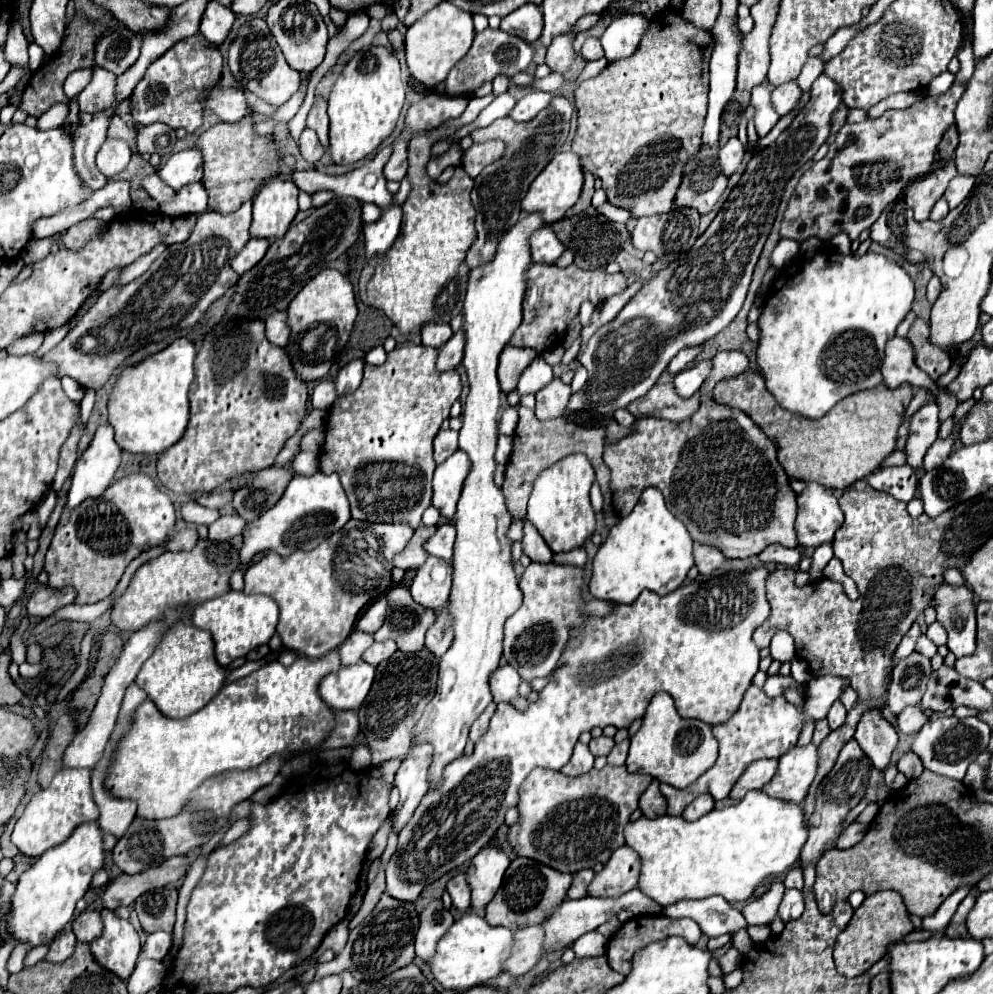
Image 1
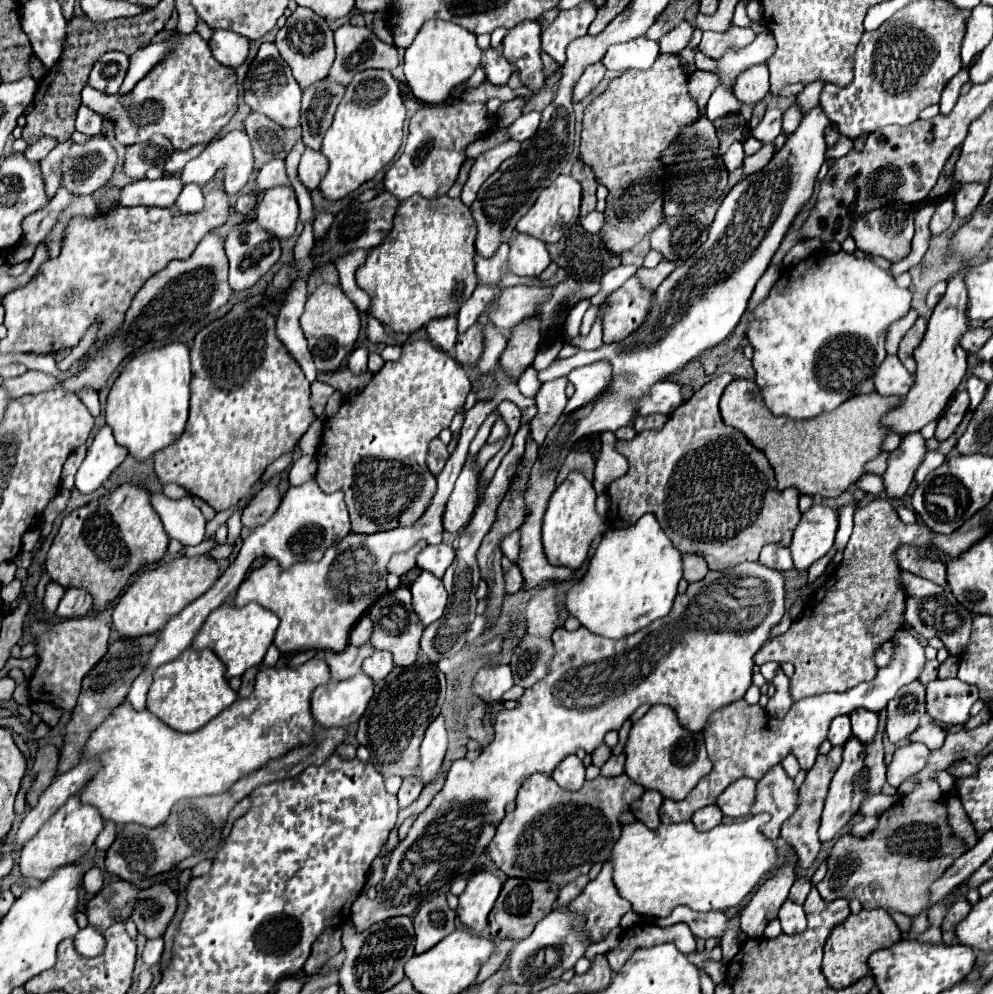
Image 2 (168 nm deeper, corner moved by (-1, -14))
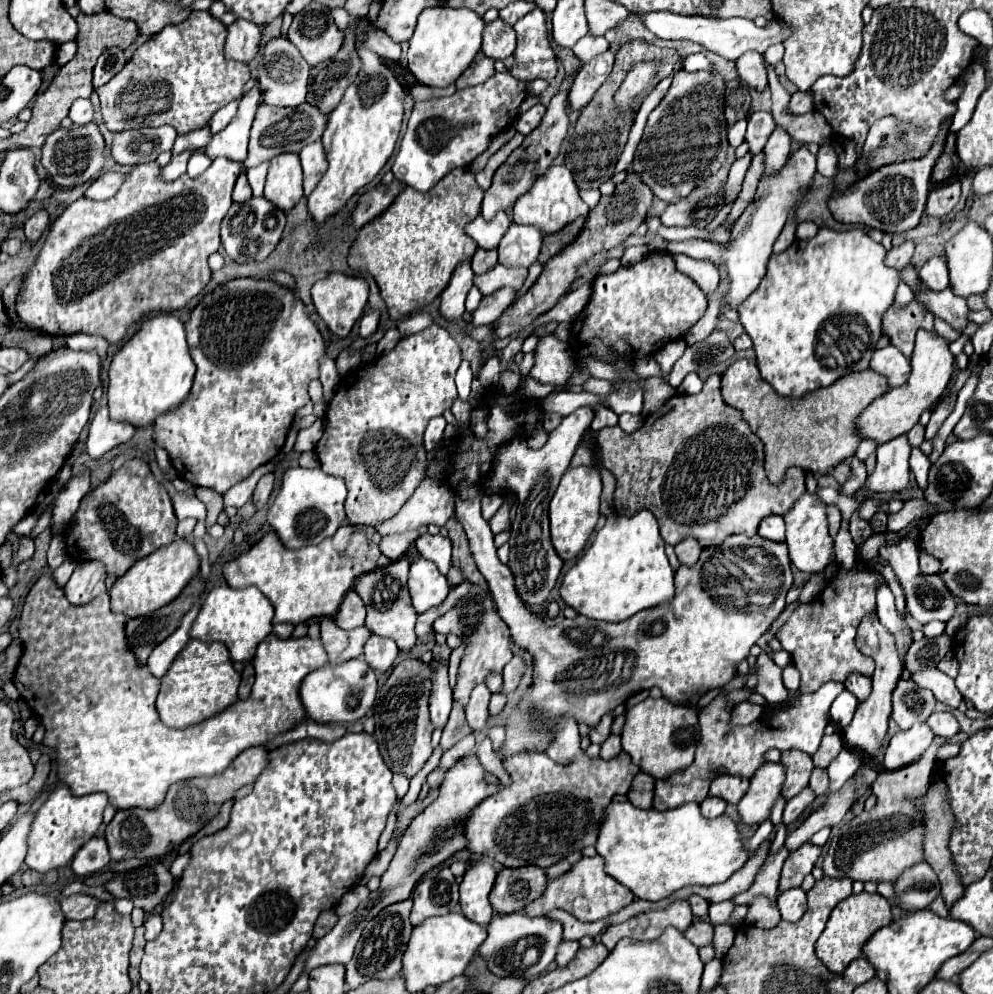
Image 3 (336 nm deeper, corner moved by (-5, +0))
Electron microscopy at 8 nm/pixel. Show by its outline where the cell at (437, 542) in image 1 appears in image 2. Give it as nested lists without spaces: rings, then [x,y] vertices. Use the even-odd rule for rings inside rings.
[[[445,544],[427,546],[425,550],[421,550],[417,554],[417,566],[421,570],[427,570],[427,572],[435,574],[437,578],[441,578],[443,572],[451,566],[453,558],[455,558],[455,552],[451,546],[445,546]]]

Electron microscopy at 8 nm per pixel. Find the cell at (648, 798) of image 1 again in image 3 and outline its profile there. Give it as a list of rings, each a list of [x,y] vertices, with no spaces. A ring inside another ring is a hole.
[[[639,772],[631,784],[631,790],[627,792],[627,798],[637,808],[651,808],[653,806],[653,794],[655,794],[655,778],[651,778],[645,772]]]

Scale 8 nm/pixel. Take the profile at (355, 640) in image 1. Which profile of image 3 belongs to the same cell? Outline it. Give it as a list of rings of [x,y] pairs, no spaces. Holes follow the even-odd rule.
[[[325,618],[321,622],[321,642],[327,650],[329,664],[343,664],[347,660],[361,656],[363,644],[369,636],[371,632],[365,626],[355,630],[341,630],[339,626],[335,626],[333,620]]]

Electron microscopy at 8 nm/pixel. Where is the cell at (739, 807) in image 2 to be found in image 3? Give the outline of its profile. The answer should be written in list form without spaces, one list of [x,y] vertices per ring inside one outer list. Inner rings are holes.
[[[721,776],[711,782],[711,796],[719,796],[725,802],[737,804],[749,788],[749,778],[735,778],[735,776]]]

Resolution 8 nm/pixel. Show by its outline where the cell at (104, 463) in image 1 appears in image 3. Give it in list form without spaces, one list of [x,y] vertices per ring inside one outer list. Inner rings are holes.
[[[101,408],[89,428],[89,438],[87,438],[87,454],[91,458],[101,458],[103,454],[107,454],[109,450],[113,450],[115,446],[131,440],[135,428],[131,424],[125,422],[113,422],[109,418],[107,408]]]

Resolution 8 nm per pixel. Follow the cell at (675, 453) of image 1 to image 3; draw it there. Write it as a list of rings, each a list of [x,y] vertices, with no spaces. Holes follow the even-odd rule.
[[[711,374],[711,376],[705,380],[703,390],[701,390],[699,394],[675,394],[675,396],[663,406],[661,412],[649,414],[649,416],[645,418],[643,426],[641,426],[637,432],[633,432],[633,434],[623,434],[623,430],[619,430],[619,426],[611,426],[611,428],[603,428],[603,430],[599,432],[597,442],[599,442],[599,438],[601,438],[601,444],[599,444],[599,448],[601,448],[601,462],[603,462],[603,466],[605,466],[605,468],[615,476],[615,480],[617,480],[615,500],[613,500],[617,514],[633,516],[633,514],[639,512],[639,510],[651,510],[653,516],[655,516],[657,522],[659,522],[659,530],[661,530],[663,540],[665,540],[667,544],[671,544],[671,546],[679,544],[681,540],[685,540],[685,538],[689,538],[689,536],[695,538],[695,540],[699,540],[699,544],[701,544],[703,548],[719,546],[719,542],[723,542],[723,540],[725,540],[727,536],[731,536],[731,534],[755,536],[755,534],[757,534],[757,528],[759,528],[759,524],[761,524],[763,518],[767,518],[767,516],[771,516],[771,514],[785,516],[787,510],[791,510],[791,506],[799,500],[799,496],[803,496],[803,494],[807,492],[805,488],[806,473],[798,467],[789,468],[785,474],[785,480],[783,480],[779,486],[773,486],[773,484],[767,480],[767,474],[765,474],[765,468],[763,468],[763,464],[765,464],[763,442],[751,432],[751,428],[747,426],[747,422],[741,418],[741,412],[735,410],[735,408],[731,408],[731,406],[727,406],[727,404],[723,402],[723,398],[721,398],[721,374]]]

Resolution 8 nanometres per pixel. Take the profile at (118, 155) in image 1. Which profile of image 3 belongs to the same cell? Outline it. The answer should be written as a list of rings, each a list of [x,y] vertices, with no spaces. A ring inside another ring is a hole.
[[[89,122],[55,130],[43,144],[41,164],[47,168],[53,182],[61,188],[73,188],[87,180],[97,178],[105,164],[105,140],[99,132],[99,126],[95,122]]]

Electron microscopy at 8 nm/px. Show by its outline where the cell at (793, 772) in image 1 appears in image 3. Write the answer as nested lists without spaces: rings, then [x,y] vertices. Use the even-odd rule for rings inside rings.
[[[765,762],[751,776],[751,786],[739,802],[739,814],[745,824],[761,824],[769,820],[771,808],[781,798],[785,784],[785,768],[781,762]]]

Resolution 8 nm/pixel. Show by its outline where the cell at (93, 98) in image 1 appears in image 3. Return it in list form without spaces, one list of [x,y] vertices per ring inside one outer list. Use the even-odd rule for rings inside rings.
[[[79,98],[73,102],[71,106],[71,112],[69,112],[69,118],[75,122],[75,124],[87,124],[87,122],[92,122],[93,114],[93,104],[89,98]]]

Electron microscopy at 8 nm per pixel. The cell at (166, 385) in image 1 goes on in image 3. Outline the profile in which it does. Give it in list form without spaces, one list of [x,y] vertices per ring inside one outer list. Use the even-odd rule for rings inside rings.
[[[157,314],[115,354],[109,368],[109,414],[115,422],[131,422],[135,428],[155,424],[159,414],[177,408],[191,392],[195,364],[185,340],[185,326],[179,318]]]

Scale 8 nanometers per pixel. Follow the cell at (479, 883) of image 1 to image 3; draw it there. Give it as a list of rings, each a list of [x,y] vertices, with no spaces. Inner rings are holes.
[[[477,862],[465,872],[463,882],[459,886],[459,894],[461,894],[459,904],[463,914],[469,920],[483,926],[487,926],[493,918],[489,892],[495,884],[495,878],[497,878],[497,870],[489,862]]]

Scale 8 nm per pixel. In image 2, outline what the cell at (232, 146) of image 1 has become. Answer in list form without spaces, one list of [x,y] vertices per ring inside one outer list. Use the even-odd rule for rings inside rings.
[[[241,194],[241,196],[237,198],[237,202],[235,202],[235,210],[237,210],[239,214],[247,216],[247,214],[255,208],[255,204],[257,204],[257,196],[251,196],[251,194]]]

